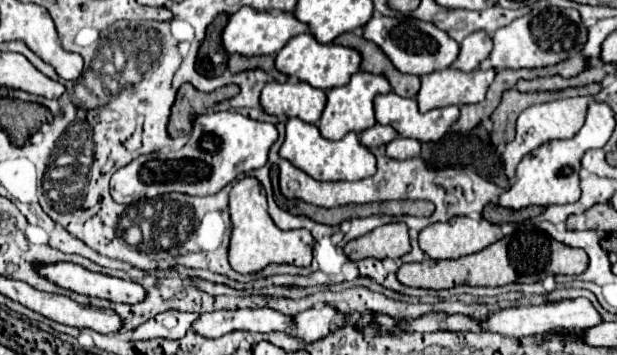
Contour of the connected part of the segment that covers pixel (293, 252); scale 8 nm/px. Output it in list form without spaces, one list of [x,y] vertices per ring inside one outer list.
[[[242,177],[234,183],[230,191],[230,217],[232,235],[228,245],[228,261],[238,273],[258,273],[270,263],[290,263],[298,267],[308,267],[312,261],[314,239],[308,229],[278,229],[266,209],[266,193],[256,177]]]

